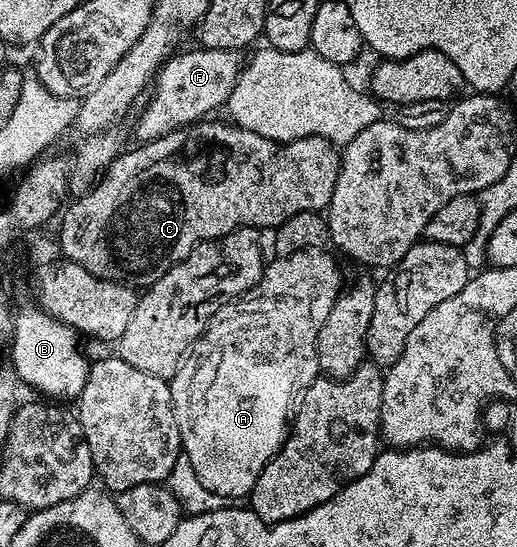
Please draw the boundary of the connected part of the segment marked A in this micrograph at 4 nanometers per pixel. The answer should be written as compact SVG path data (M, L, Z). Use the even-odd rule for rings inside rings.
M316 250L314 252L298 252L292 256L280 256L272 259L264 267L263 276L249 291L244 292L235 300L230 300L225 306L221 306L211 319L207 321L206 330L195 339L188 353L183 358L183 363L175 371L169 383L171 386L171 401L175 407L175 421L179 427L179 442L182 455L186 456L191 463L192 470L195 471L196 478L205 485L211 492L217 495L230 498L230 496L250 497L253 486L261 474L261 470L270 460L279 453L279 448L287 438L289 431L289 421L293 416L293 409L303 391L308 388L320 375L319 363L317 362L317 334L321 330L321 325L325 323L325 317L329 315L329 310L333 310L333 302L337 302L341 291L339 284L339 268L335 265L333 257L327 250Z

